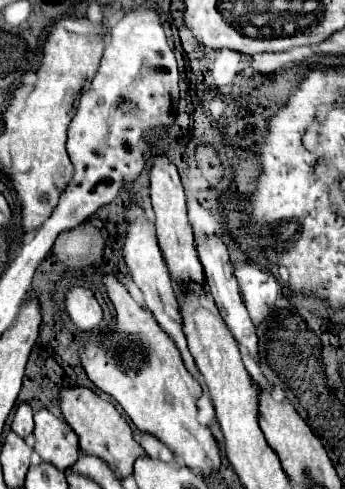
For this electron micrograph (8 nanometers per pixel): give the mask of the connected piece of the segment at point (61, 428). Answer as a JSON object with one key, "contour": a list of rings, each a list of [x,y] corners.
{"contour":[[[38,410],[34,414],[34,450],[44,462],[54,464],[58,470],[66,470],[78,460],[78,436],[62,420],[48,410]]]}

